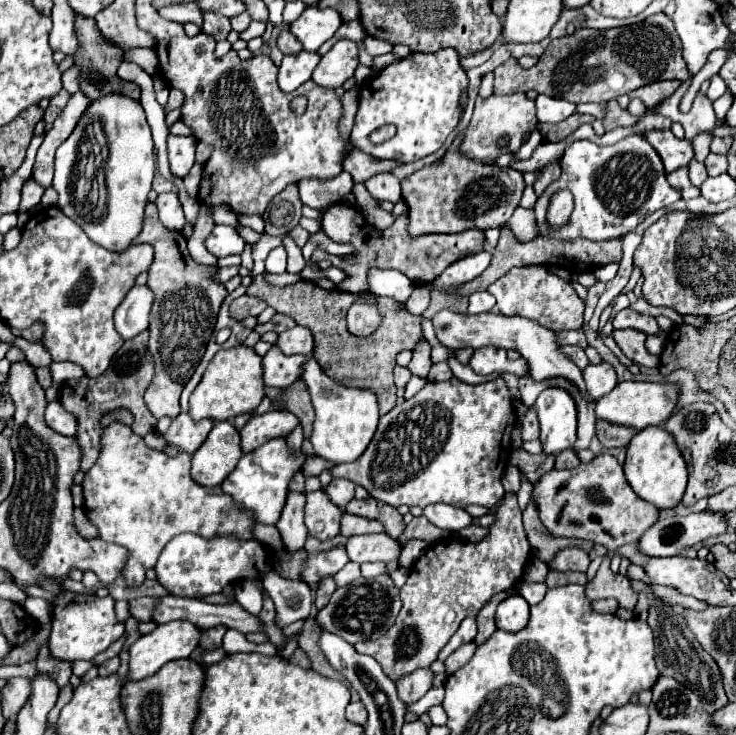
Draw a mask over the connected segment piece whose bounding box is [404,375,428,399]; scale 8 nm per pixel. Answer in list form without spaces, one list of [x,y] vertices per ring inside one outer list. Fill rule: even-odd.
[[[412,375],[411,379],[406,385],[404,398],[410,399],[411,397],[413,397],[417,392],[419,392],[425,386],[427,382],[428,381],[426,378],[423,379],[415,375]]]

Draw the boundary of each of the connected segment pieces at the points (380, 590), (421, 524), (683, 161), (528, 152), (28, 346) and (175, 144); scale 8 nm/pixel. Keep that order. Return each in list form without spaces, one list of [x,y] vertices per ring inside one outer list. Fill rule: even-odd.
[[[379,575],[373,579],[359,577],[353,583],[335,589],[331,601],[315,615],[315,625],[355,645],[357,641],[377,641],[379,637],[383,637],[395,623],[399,611],[401,611],[399,589],[393,585],[389,575]]]
[[[415,517],[415,519],[405,527],[405,531],[399,535],[397,543],[403,545],[403,543],[407,543],[409,539],[423,539],[423,541],[427,541],[427,543],[437,543],[437,541],[443,541],[445,535],[447,535],[447,533],[445,533],[443,529],[431,525],[425,517]]]
[[[651,129],[651,131],[643,131],[641,135],[659,153],[667,173],[671,173],[681,165],[689,165],[689,161],[693,159],[691,143],[687,139],[675,139],[671,129]]]
[[[533,131],[531,137],[529,137],[529,139],[521,145],[521,149],[515,153],[515,159],[517,159],[517,161],[525,161],[525,159],[529,159],[539,143],[541,143],[541,135],[539,135],[539,131]]]
[[[17,337],[17,339],[13,339],[13,341],[15,341],[15,345],[25,353],[27,361],[29,361],[33,367],[49,367],[49,365],[51,365],[53,359],[45,353],[45,347],[41,345],[41,341],[29,343],[29,341],[25,341],[23,337]]]
[[[169,135],[167,147],[169,147],[169,169],[175,177],[183,179],[193,163],[195,163],[195,137],[177,137]]]

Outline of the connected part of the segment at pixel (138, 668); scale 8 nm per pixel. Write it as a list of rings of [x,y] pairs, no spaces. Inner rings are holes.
[[[171,621],[165,625],[159,625],[155,631],[151,631],[149,635],[139,637],[133,645],[131,645],[131,659],[129,659],[129,681],[139,681],[145,679],[153,673],[157,673],[165,663],[173,661],[173,659],[183,659],[189,657],[191,651],[199,645],[201,639],[201,629],[195,627],[191,621]]]

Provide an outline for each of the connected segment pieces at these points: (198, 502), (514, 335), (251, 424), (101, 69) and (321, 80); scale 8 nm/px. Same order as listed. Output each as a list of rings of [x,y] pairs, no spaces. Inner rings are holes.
[[[123,423],[105,427],[101,441],[101,457],[85,473],[83,481],[85,515],[99,529],[99,539],[129,549],[129,561],[123,569],[129,587],[145,581],[145,571],[155,567],[161,549],[179,533],[197,533],[203,537],[235,533],[243,539],[253,539],[253,513],[241,509],[221,487],[197,485],[189,475],[189,453],[169,457],[155,451]]]
[[[445,309],[445,311],[439,311],[437,317],[433,317],[433,327],[435,327],[435,335],[439,337],[439,341],[449,349],[461,349],[461,347],[479,349],[485,345],[493,345],[493,347],[501,347],[501,349],[515,349],[527,361],[531,379],[543,381],[543,379],[551,379],[551,377],[565,377],[581,391],[581,395],[587,403],[593,401],[585,389],[581,369],[577,365],[573,365],[573,361],[569,361],[559,351],[557,333],[539,325],[537,321],[531,321],[525,317],[505,317],[505,315],[495,315],[495,313],[461,315],[461,313],[453,313],[453,311]]]
[[[269,411],[263,415],[253,415],[240,430],[243,453],[255,451],[275,437],[289,435],[297,427],[297,423],[299,419],[289,411]]]
[[[77,17],[75,25],[77,25],[77,35],[81,37],[81,45],[79,45],[77,53],[73,55],[73,59],[81,67],[81,91],[85,95],[89,95],[91,99],[99,99],[107,93],[121,93],[125,97],[139,101],[139,95],[141,95],[139,85],[117,77],[117,67],[123,61],[121,49],[113,49],[113,45],[105,45],[105,41],[101,41],[101,37],[97,37],[97,29],[93,29],[93,19],[81,21],[81,17]]]
[[[341,39],[321,57],[319,65],[313,71],[313,81],[321,87],[337,89],[349,77],[353,77],[357,65],[359,65],[357,43],[349,39]]]

